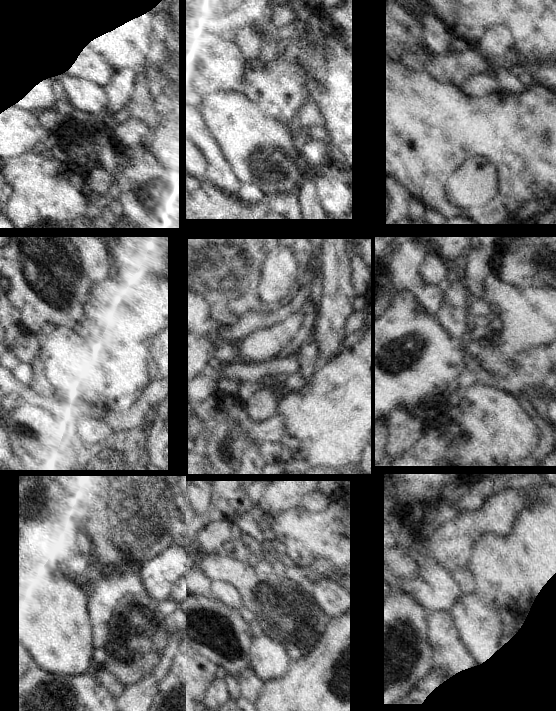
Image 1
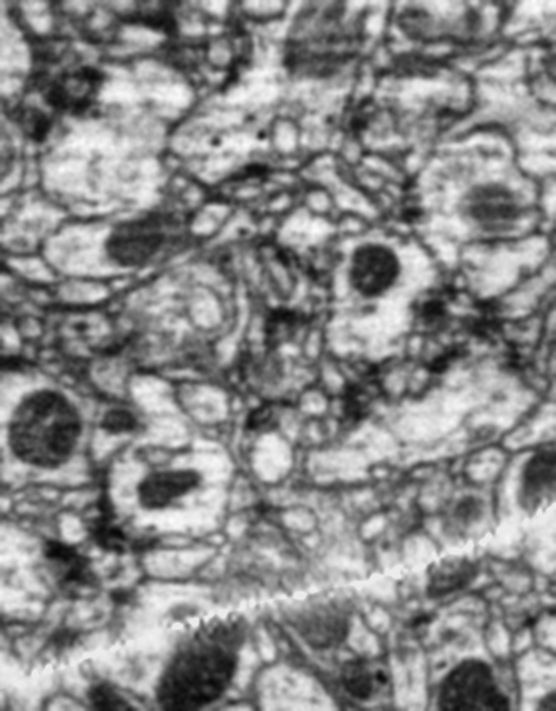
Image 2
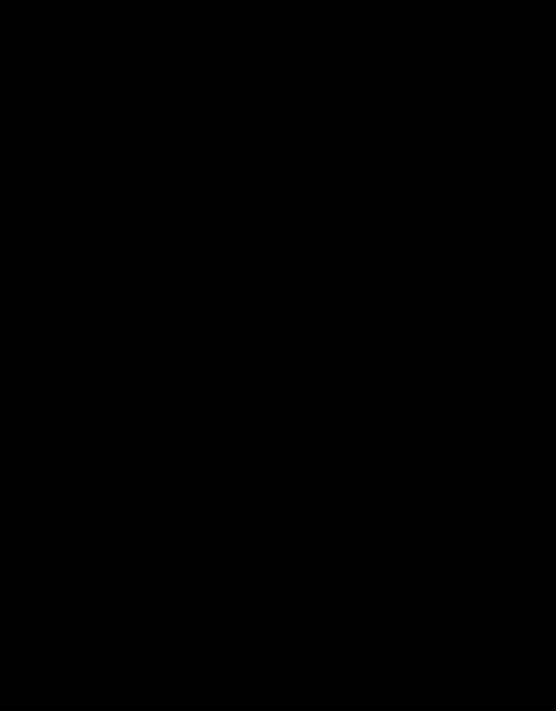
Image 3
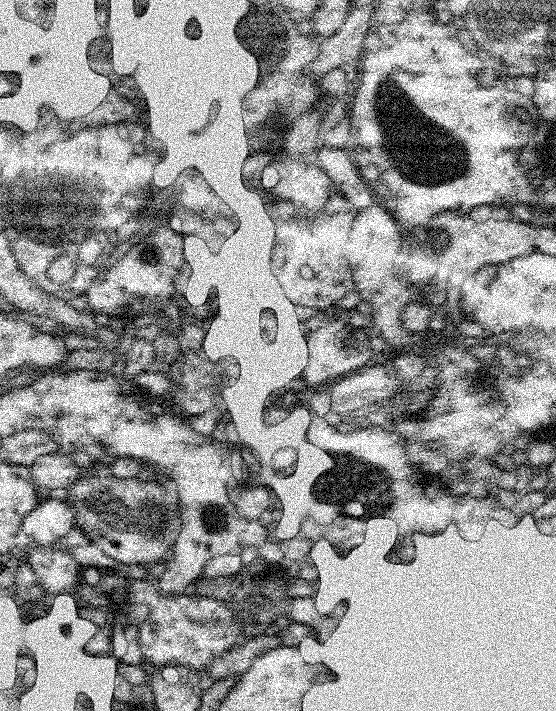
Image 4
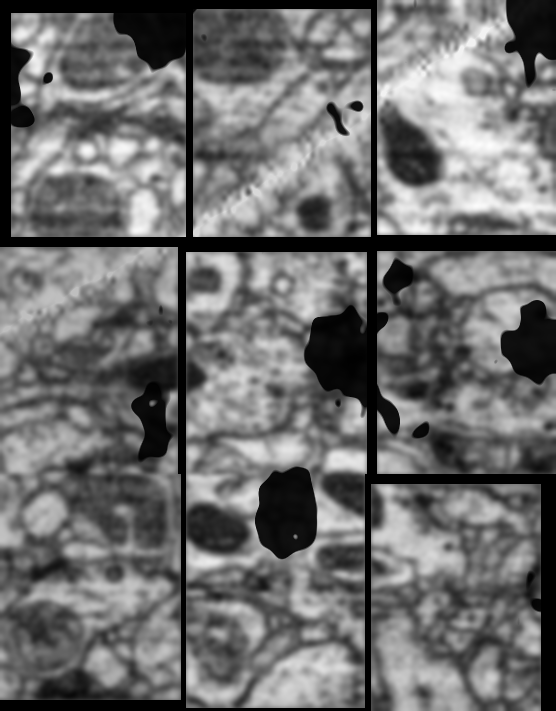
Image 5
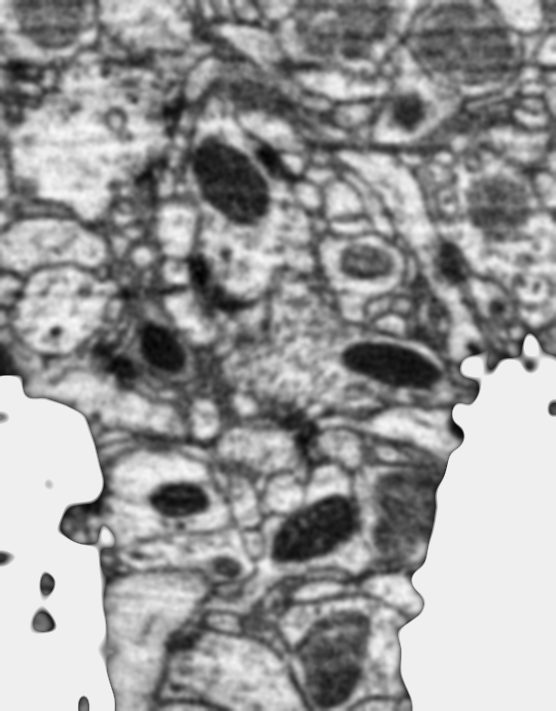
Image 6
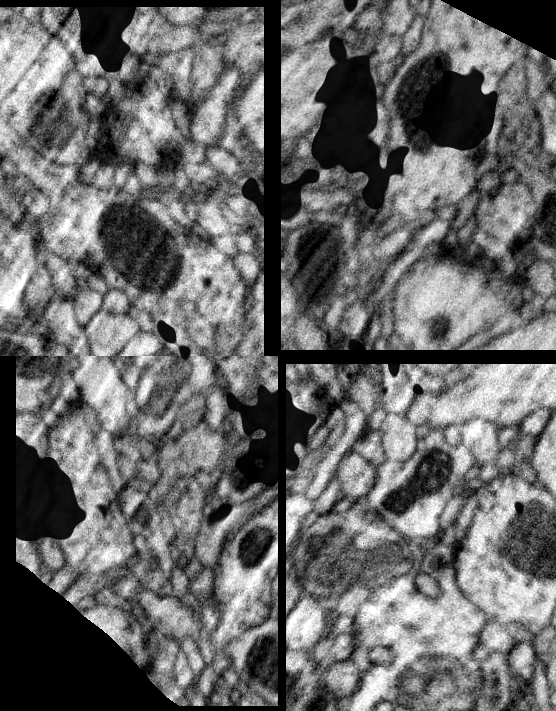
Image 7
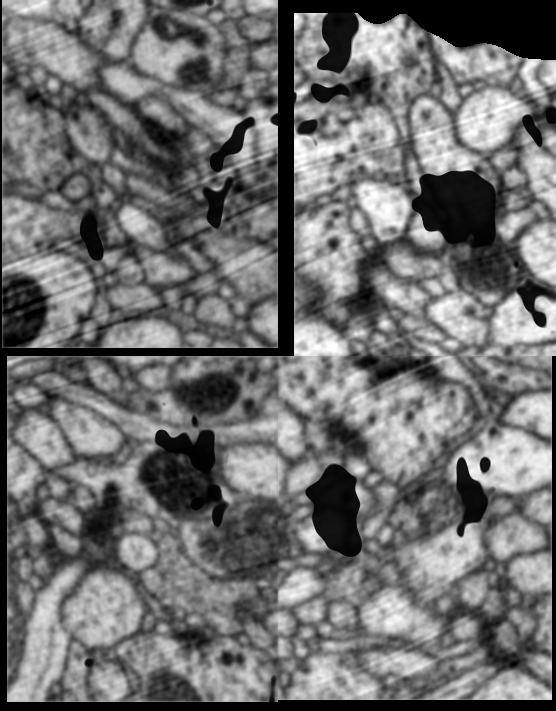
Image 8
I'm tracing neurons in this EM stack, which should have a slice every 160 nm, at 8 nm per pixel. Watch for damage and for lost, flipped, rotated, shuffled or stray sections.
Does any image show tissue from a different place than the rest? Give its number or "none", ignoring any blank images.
8

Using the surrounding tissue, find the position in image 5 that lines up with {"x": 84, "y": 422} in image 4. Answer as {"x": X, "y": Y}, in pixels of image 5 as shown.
{"x": 76, "y": 434}

